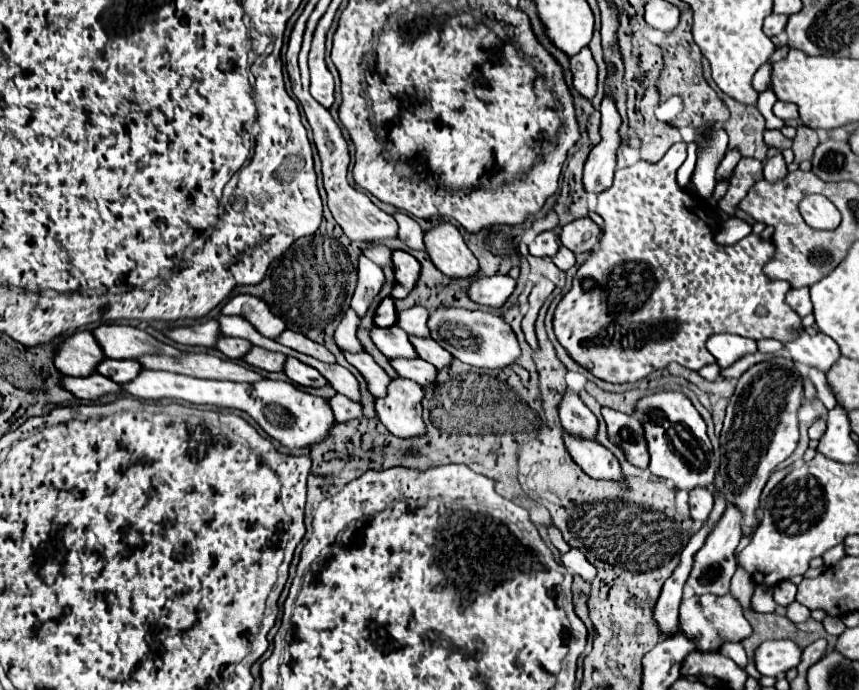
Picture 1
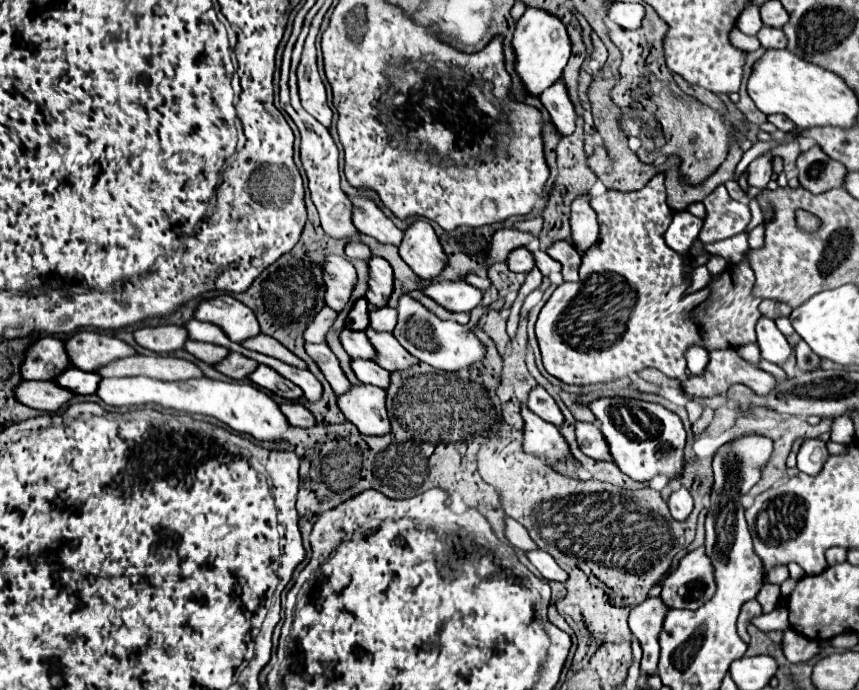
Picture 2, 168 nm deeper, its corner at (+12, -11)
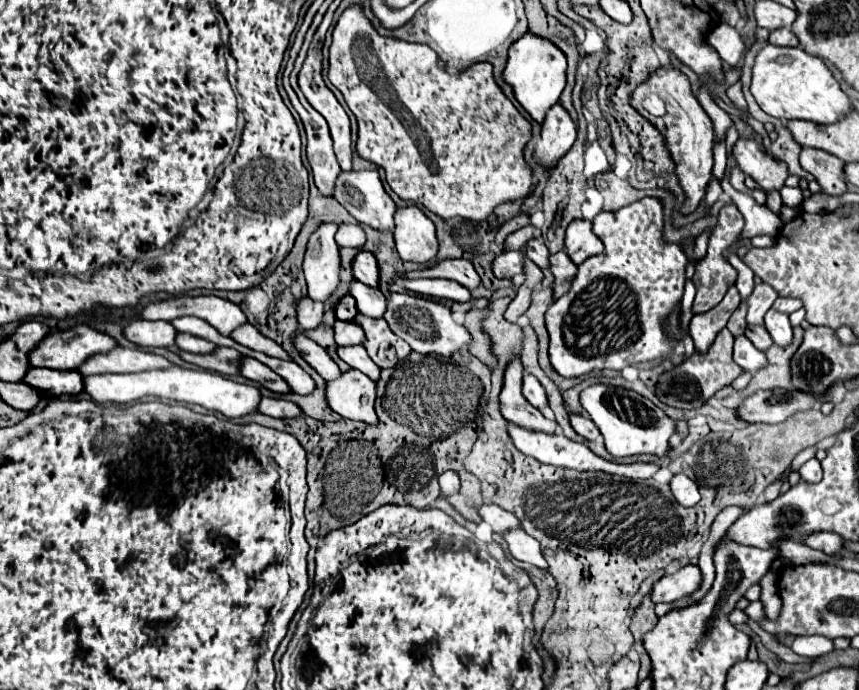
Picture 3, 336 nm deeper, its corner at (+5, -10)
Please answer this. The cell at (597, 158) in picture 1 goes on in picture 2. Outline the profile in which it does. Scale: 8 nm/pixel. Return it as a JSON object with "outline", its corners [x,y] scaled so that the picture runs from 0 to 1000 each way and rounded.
{"outline":[[[673,284],[666,293],[666,307],[664,307],[664,351],[668,359],[680,368],[689,354],[696,351],[696,322],[694,310],[687,301],[687,284]]]}

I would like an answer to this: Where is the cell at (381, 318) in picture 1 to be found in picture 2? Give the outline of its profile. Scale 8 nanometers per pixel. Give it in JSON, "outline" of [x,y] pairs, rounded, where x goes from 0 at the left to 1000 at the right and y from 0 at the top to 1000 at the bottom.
{"outline":[[[414,435],[405,461],[403,461],[403,475],[407,478],[424,478],[428,475],[428,438],[426,435]]]}

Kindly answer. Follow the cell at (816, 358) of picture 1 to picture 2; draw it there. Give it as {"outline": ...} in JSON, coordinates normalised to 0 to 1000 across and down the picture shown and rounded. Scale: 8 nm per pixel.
{"outline":[[[887,458],[880,470],[880,487],[882,487],[882,501],[887,507],[887,519],[910,528],[920,516],[920,499],[915,496],[915,487],[903,475],[901,464]]]}

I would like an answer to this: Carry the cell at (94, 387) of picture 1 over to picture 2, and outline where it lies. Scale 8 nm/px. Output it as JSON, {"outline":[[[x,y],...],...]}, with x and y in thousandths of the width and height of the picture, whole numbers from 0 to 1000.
{"outline":[[[61,551],[51,554],[23,554],[16,562],[16,574],[23,586],[51,597],[65,597],[72,586],[77,586],[86,571],[70,562]]]}

